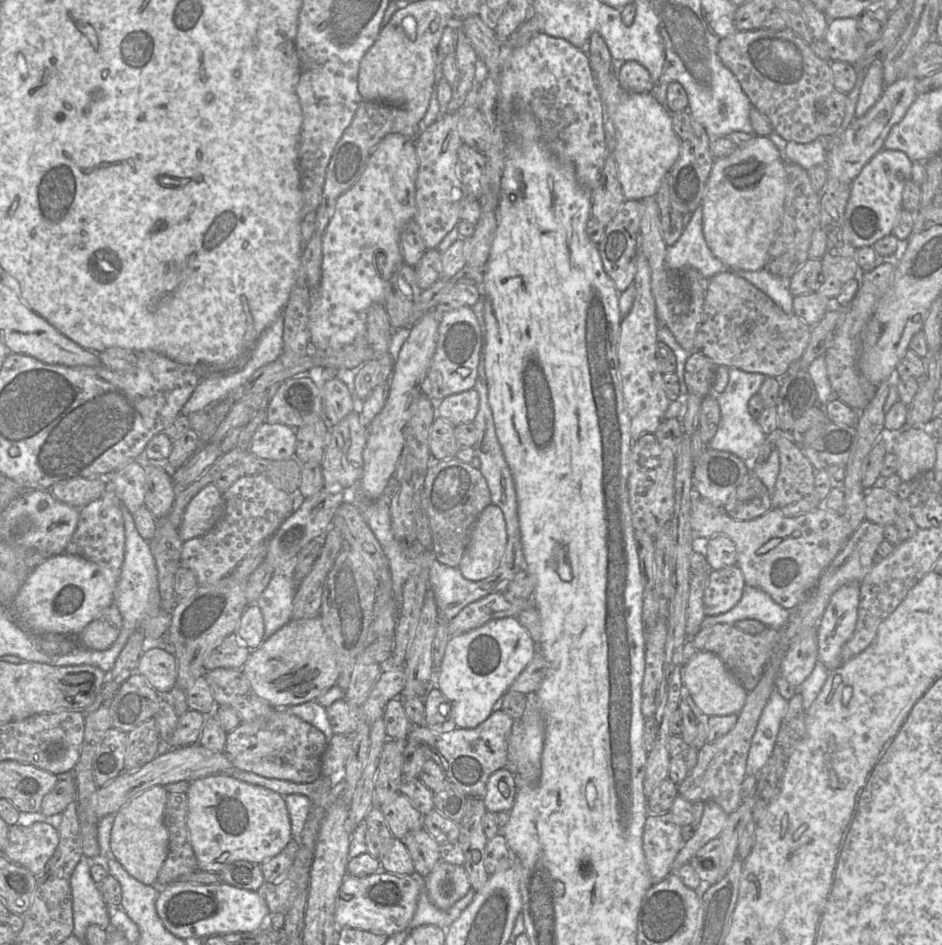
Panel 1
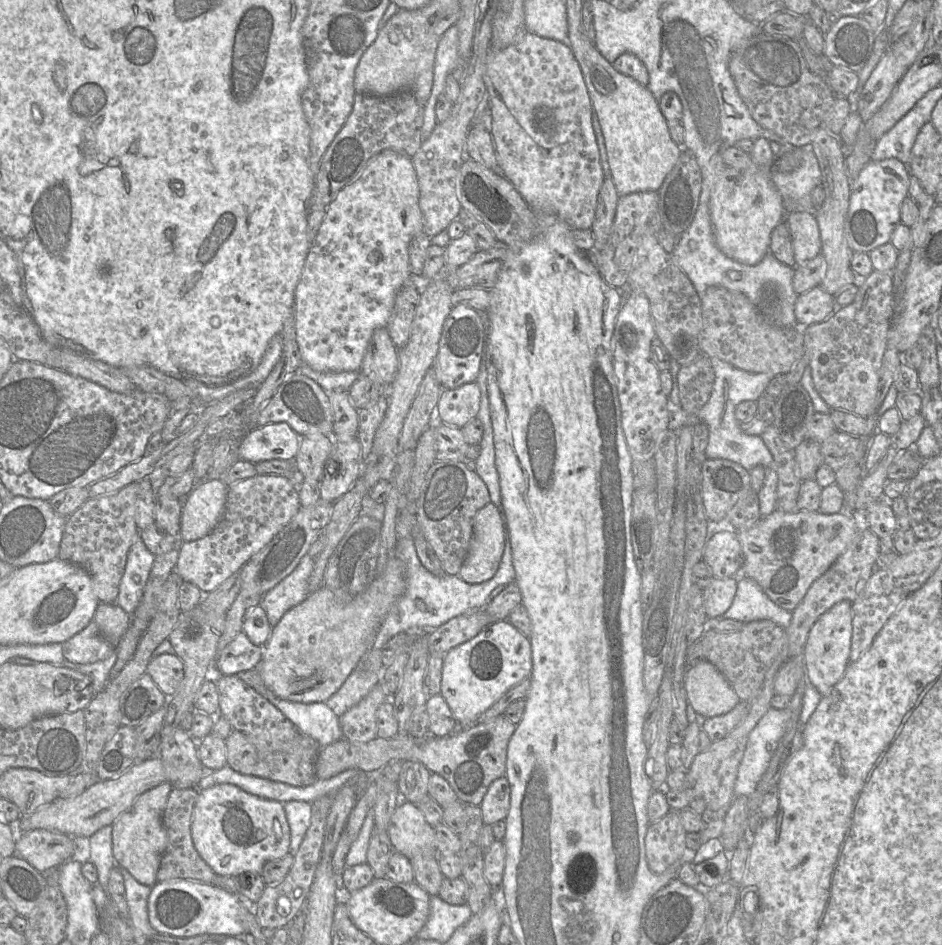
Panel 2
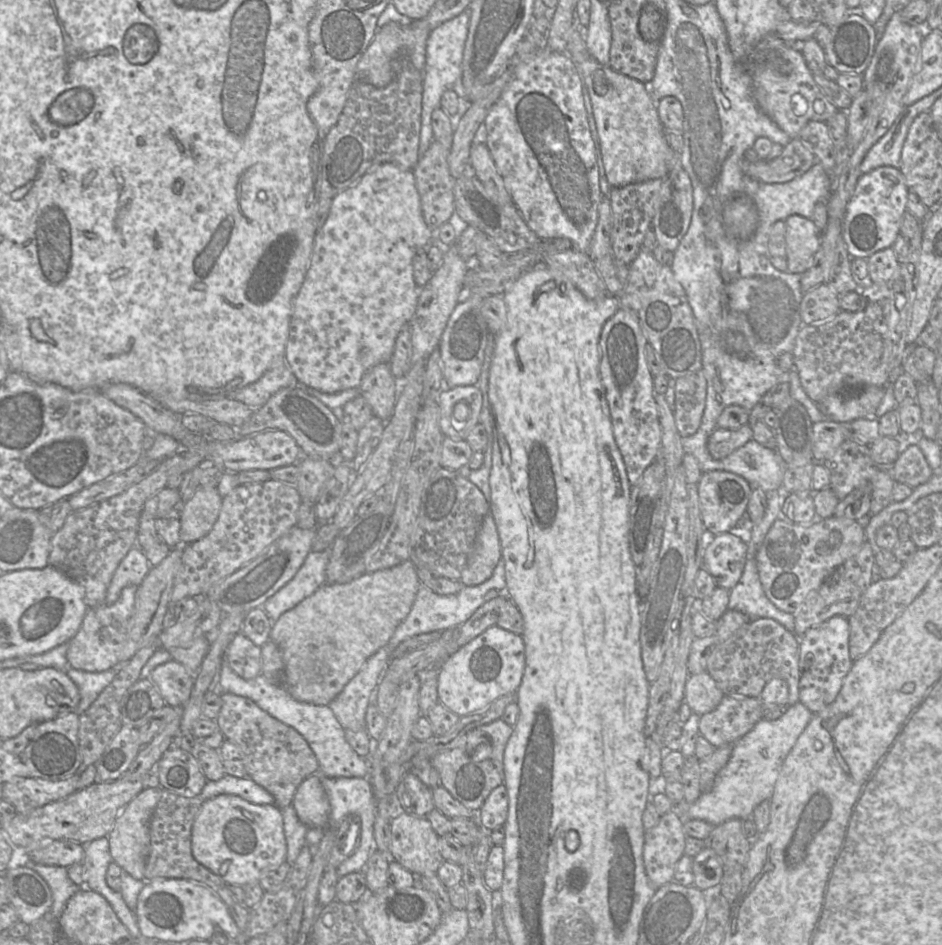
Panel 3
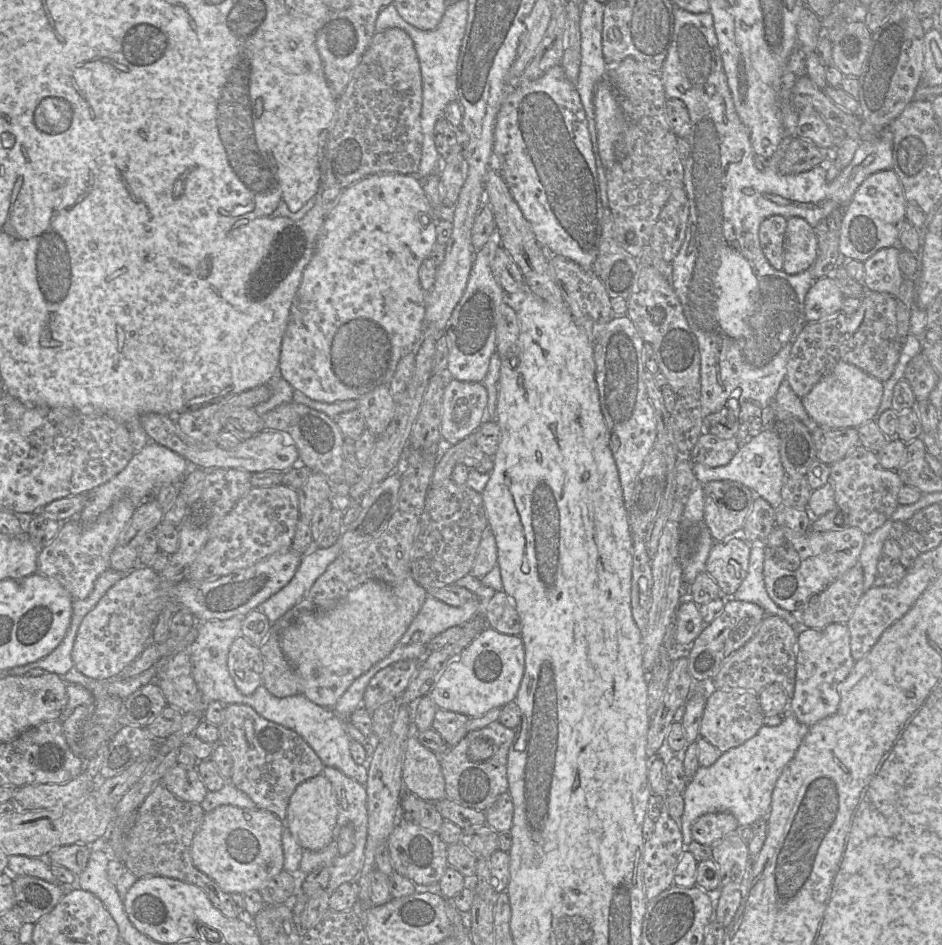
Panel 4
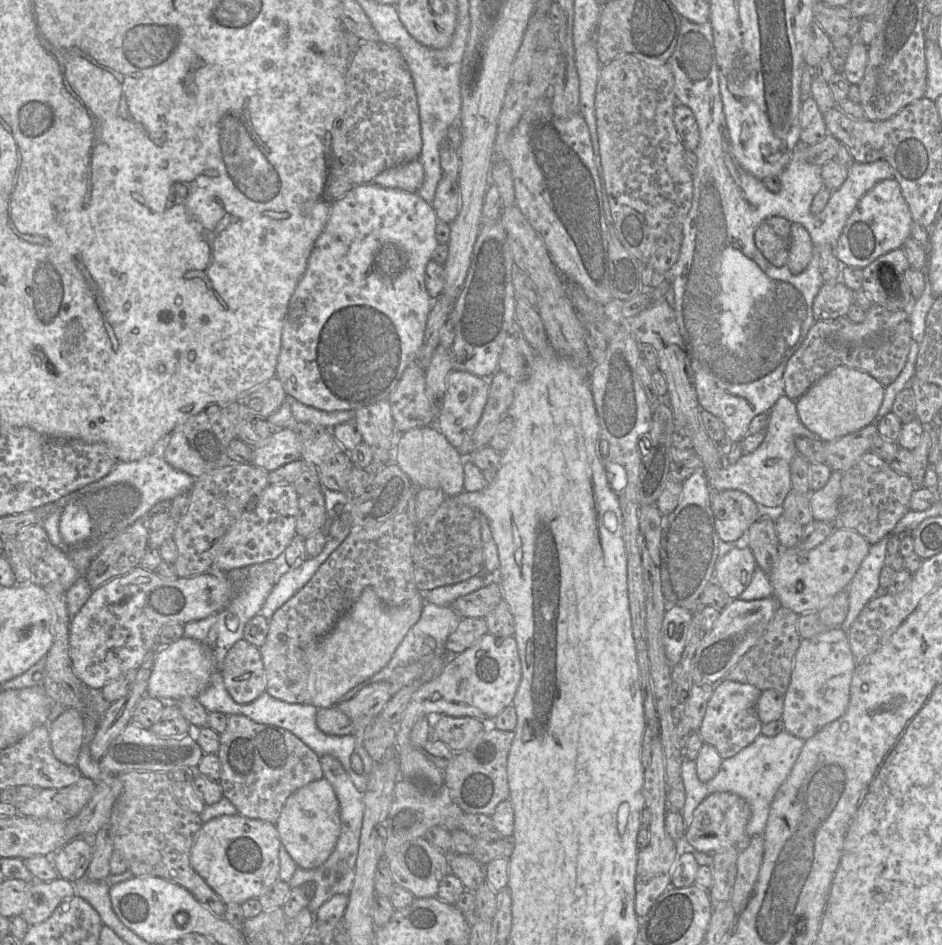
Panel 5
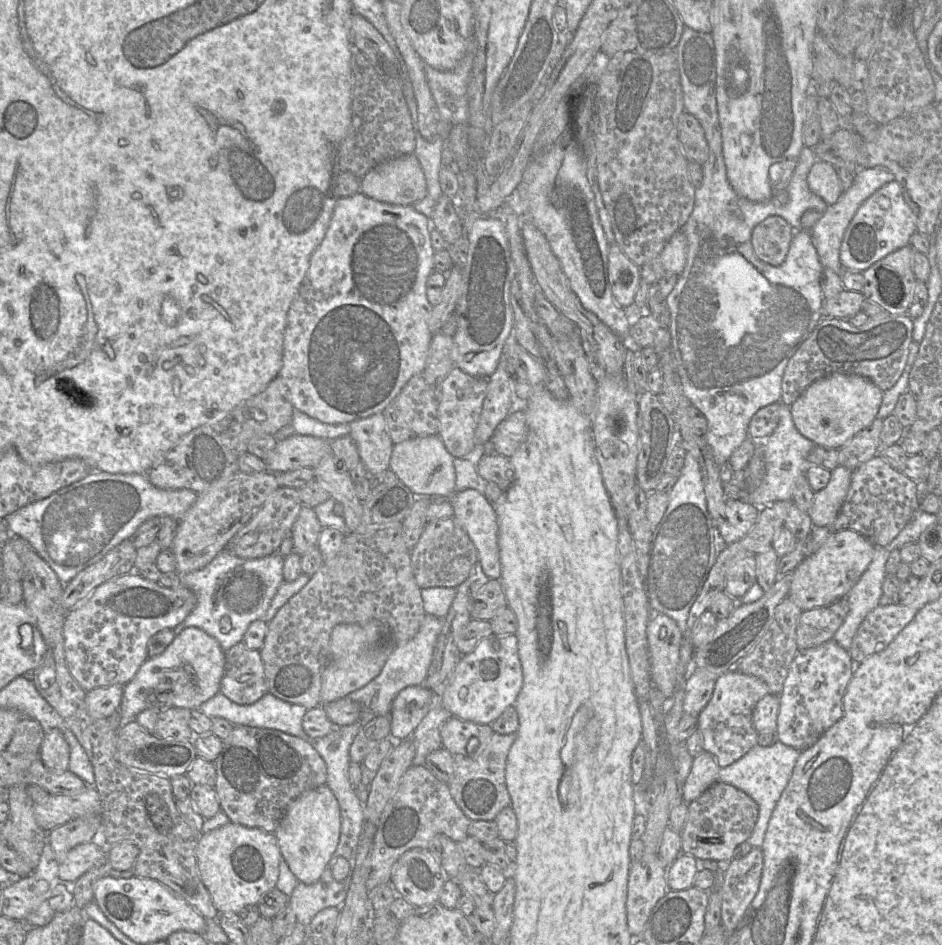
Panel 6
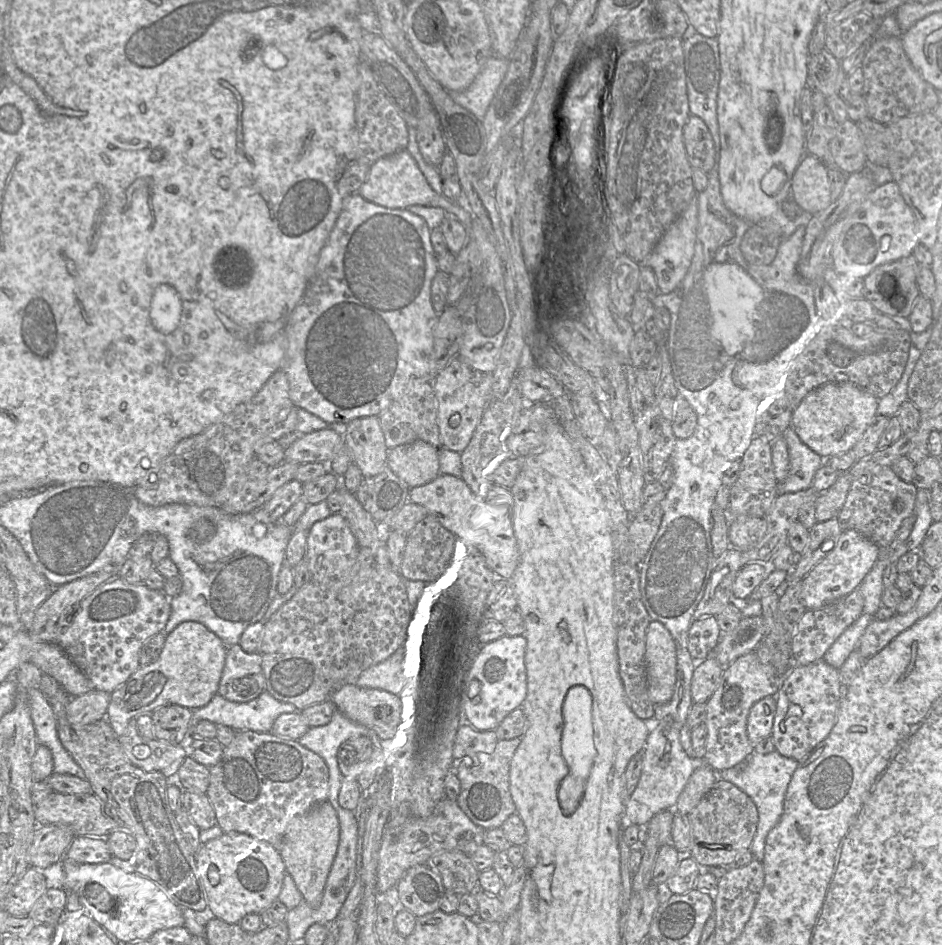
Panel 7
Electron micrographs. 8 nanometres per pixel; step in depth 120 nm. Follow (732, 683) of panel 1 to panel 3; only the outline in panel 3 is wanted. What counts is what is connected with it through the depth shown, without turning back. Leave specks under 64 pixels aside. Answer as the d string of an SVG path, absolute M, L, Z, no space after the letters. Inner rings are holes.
M707 671L690 674L687 678L684 689L684 701L698 715L714 710L724 695Z

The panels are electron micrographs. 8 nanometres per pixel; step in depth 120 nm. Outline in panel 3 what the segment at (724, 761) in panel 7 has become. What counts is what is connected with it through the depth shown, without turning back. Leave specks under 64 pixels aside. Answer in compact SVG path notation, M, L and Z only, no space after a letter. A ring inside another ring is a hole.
M724 695L711 712L701 715L699 732L715 748L733 744L763 718L763 704L757 697Z

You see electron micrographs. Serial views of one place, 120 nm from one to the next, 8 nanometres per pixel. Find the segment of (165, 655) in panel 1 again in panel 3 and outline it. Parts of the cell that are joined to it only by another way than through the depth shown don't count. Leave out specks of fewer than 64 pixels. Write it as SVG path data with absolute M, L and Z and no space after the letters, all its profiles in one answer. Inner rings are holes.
M170 661L156 666L150 680L167 705L183 706L190 698L195 676L179 662Z

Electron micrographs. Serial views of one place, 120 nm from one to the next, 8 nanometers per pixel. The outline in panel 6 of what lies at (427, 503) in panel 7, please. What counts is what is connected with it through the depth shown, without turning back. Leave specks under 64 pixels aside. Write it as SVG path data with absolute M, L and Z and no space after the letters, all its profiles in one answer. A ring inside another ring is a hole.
M465 489L462 491L455 491L450 496L439 496L431 498L447 498L453 506L453 518L457 524L467 533L471 541L476 547L478 553L479 563L485 575L489 579L500 579L501 577L501 562L498 545L498 520L493 504L491 504L481 490Z

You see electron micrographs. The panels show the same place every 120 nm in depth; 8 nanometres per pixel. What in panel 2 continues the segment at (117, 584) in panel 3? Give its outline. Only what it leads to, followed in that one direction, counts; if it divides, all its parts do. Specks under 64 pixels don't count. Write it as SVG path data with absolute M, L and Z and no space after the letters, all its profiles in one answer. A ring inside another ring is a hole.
M140 535L131 545L125 570L119 584L116 604L130 616L136 610L150 577L155 555L145 546Z

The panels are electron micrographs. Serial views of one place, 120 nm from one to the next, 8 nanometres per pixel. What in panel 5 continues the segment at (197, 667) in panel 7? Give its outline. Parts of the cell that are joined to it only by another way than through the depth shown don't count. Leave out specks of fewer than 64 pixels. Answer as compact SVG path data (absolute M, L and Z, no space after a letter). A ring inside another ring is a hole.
M182 637L156 653L146 695L165 703L177 702L184 697L198 697L206 689L216 670L215 657L209 646L195 639Z

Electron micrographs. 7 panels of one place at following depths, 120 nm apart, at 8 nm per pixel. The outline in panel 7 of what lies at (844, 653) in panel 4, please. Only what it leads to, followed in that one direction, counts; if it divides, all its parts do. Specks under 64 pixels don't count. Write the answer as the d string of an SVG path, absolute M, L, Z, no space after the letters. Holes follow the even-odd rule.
M823 658L808 665L793 665L788 674L782 679L782 684L776 694L776 714L772 727L772 739L775 750L784 757L802 761L815 747L831 732L842 701L842 685L839 669L827 664Z

